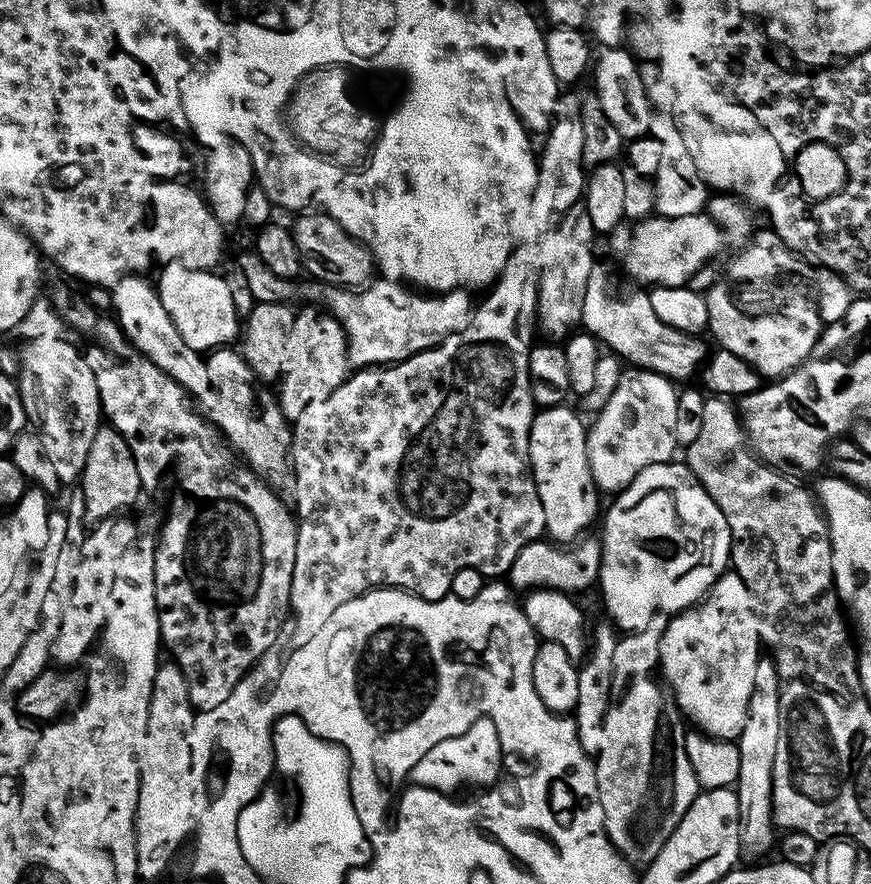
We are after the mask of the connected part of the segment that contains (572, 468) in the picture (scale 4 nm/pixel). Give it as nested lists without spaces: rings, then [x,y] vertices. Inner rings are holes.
[[[568,406],[546,408],[533,415],[530,434],[528,435],[528,467],[532,470],[532,477],[536,483],[536,493],[542,502],[545,533],[556,542],[575,541],[577,537],[588,530],[586,528],[596,510],[596,500],[591,496],[591,492],[594,492],[594,485],[592,483],[592,471],[588,465],[586,424],[583,424],[568,409]]]

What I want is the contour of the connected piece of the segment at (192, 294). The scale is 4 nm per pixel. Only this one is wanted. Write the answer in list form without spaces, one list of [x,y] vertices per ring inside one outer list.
[[[173,271],[159,274],[156,280],[159,303],[164,312],[170,312],[180,332],[184,334],[180,342],[186,347],[198,348],[201,352],[209,352],[229,345],[230,340],[240,330],[236,313],[238,307],[231,303],[230,290],[219,279],[201,275],[184,275]]]

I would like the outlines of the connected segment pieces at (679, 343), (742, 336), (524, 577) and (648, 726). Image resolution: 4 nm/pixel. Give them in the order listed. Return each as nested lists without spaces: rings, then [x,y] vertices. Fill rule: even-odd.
[[[600,262],[593,263],[578,312],[581,325],[606,348],[612,348],[617,357],[628,360],[633,367],[643,371],[656,372],[674,382],[688,379],[705,363],[708,349],[679,327],[663,323],[652,308],[647,293],[624,296],[610,295],[610,274]]]
[[[757,231],[743,249],[733,255],[728,269],[712,284],[706,295],[706,324],[712,327],[721,349],[742,359],[764,378],[787,376],[810,354],[822,331],[822,323],[814,295],[814,272],[793,252],[775,231]]]
[[[590,535],[577,539],[571,546],[561,546],[544,538],[528,541],[522,546],[522,550],[518,550],[514,562],[509,566],[506,573],[507,583],[513,589],[555,590],[567,594],[584,592],[592,583],[593,587],[601,579],[599,566],[602,561],[600,541],[595,535]]]
[[[648,619],[646,626],[617,639],[612,662],[612,679],[616,683],[611,685],[611,695],[615,699],[609,703],[603,719],[604,737],[600,740],[600,753],[594,756],[598,802],[604,815],[604,833],[608,835],[613,848],[633,866],[647,866],[658,850],[662,850],[666,838],[674,834],[678,822],[682,822],[686,810],[690,810],[694,798],[701,791],[700,783],[694,778],[690,758],[686,758],[684,736],[676,729],[676,723],[682,720],[681,713],[654,675],[658,668],[660,635],[664,633],[664,624],[657,620]],[[619,680],[624,680],[624,688],[618,684]]]

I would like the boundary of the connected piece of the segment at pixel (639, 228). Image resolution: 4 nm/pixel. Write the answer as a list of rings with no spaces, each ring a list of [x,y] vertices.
[[[656,214],[635,225],[628,249],[624,252],[624,272],[640,284],[678,288],[687,285],[692,275],[722,248],[719,227],[707,214],[686,218],[666,218]]]

